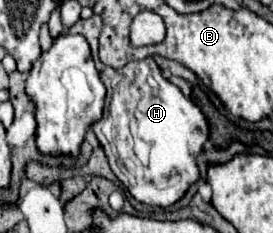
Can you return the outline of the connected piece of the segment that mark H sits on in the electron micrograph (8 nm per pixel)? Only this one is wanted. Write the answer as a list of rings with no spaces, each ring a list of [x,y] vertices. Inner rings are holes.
[[[98,16],[80,20],[70,28],[72,34],[86,36],[100,78],[106,88],[112,88],[110,108],[106,116],[92,126],[92,130],[104,146],[112,172],[138,202],[150,206],[170,206],[184,196],[192,182],[198,180],[198,166],[194,156],[208,140],[208,122],[200,108],[190,98],[186,98],[180,88],[162,76],[158,64],[152,58],[130,62],[120,70],[102,66],[98,60],[100,30],[102,20]],[[116,78],[120,78],[118,84],[114,84]]]

